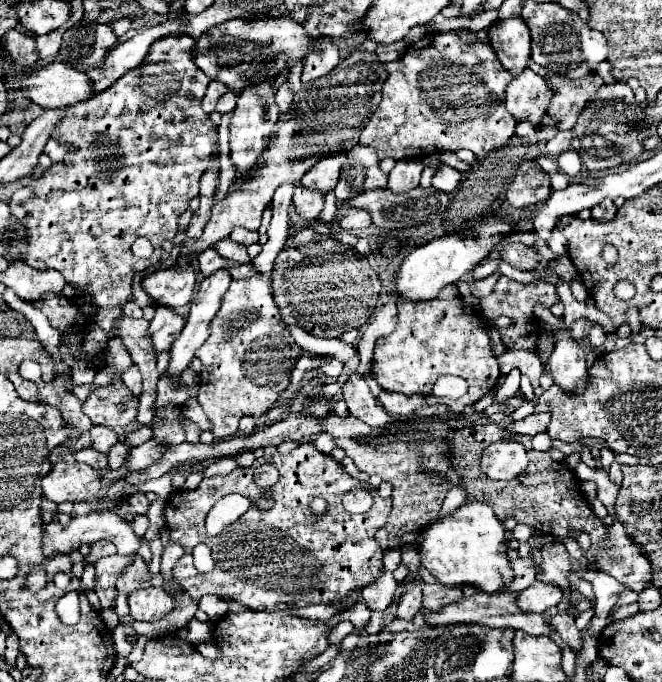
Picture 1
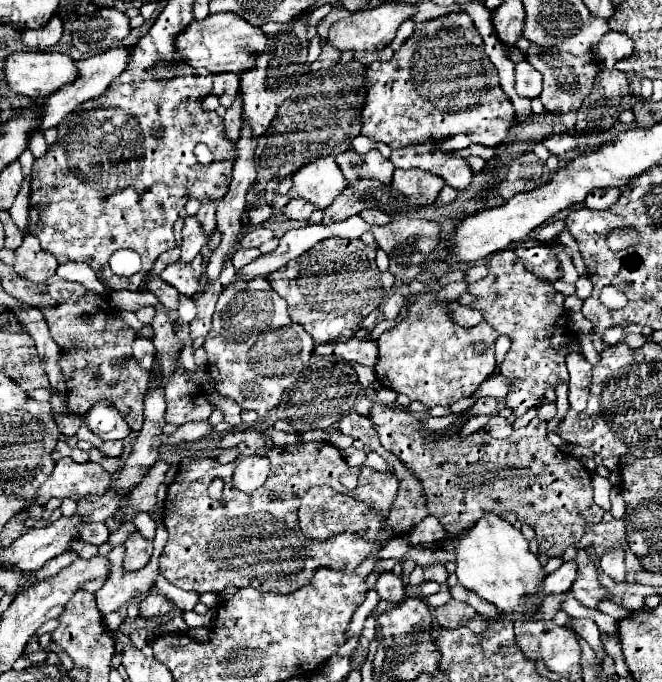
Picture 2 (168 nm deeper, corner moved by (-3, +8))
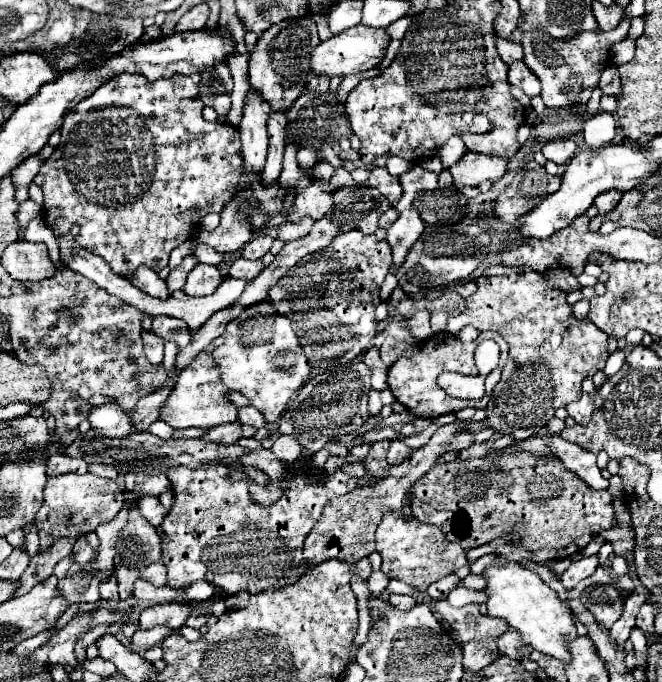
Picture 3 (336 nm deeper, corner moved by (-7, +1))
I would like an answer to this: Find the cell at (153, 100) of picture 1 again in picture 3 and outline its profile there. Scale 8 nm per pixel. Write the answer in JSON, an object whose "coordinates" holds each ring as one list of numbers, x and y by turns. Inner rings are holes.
{"coordinates":[[176,75,176,77,170,77,170,79,152,81,152,83,142,79,142,77,140,77,140,81,124,81,124,85,118,85,118,83,120,83,120,79,106,81,102,87,96,89,96,93,92,93,92,97,84,99,76,109,72,109,70,115,66,115,64,125,60,127,62,141,54,149,52,157,42,163,42,167,36,175,36,183,44,191,44,220,48,227,52,229,54,235,56,237,68,235,70,227,78,225,78,233,76,233,74,241,82,249,86,249,94,255,100,255,116,275,130,279,140,265,146,265,146,267,154,269,156,273,160,269,168,267,170,251,178,243,182,243,184,239,194,237,194,229,198,227,200,219,208,213,224,211,224,205,236,193,236,185,238,185,238,179,240,179,240,173,242,173,242,161,240,161,240,135,238,135,238,131,234,131,234,127,228,125,228,123,206,123,202,119,204,103,200,101,200,93,198,93,198,85,200,85,198,75,190,75,190,77,186,77,186,81,184,81,184,75],[47,209,57,209,59,215,47,215]]}

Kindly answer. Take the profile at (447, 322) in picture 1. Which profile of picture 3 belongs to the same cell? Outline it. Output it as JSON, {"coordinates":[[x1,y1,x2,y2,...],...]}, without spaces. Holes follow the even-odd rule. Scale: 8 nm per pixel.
{"coordinates":[[484,331,478,335,476,341,470,343,462,343,458,337,450,335,450,333,436,333,432,335,428,341,420,343,420,349,416,349,416,353,412,353,412,357,398,357,398,361,388,369,388,387,392,389,396,401,400,401,410,413,414,413,416,417,438,417,444,413,456,413,464,407,486,407,490,397,492,397,492,389,494,385,500,381,500,373,502,367,508,359,508,345,506,341,492,331],[482,339,494,339,500,345,500,369,494,369,492,373,486,375,486,393,482,399,474,399,474,401,464,401,464,399,456,399,450,397,444,389,438,387,436,379,440,373,444,371,454,371,454,373,462,373,462,375,480,375,476,365,474,365,474,349]]}

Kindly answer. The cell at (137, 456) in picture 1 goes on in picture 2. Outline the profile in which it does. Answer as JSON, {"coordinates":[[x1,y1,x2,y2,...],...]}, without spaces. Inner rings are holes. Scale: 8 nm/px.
{"coordinates":[[208,420,202,422,186,422,178,428,176,434,168,436,168,444,170,446,178,446,182,442,194,442,194,440,202,440,214,434,214,426]]}

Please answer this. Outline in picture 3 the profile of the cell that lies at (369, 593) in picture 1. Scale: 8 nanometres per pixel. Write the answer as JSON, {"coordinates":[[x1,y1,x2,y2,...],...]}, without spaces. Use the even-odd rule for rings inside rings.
{"coordinates":[[390,595,390,599,388,599,396,609,400,609,400,611,408,611,408,609,412,609,414,605,416,605,416,599,414,597,410,597,410,595]]}

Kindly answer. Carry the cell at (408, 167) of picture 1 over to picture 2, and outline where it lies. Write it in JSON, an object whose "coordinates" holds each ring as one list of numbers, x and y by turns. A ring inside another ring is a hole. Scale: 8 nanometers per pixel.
{"coordinates":[[396,168,392,186,400,190,412,202,414,208,420,210,424,206,430,206,436,200,444,182,436,174,420,168,410,168,410,170]]}

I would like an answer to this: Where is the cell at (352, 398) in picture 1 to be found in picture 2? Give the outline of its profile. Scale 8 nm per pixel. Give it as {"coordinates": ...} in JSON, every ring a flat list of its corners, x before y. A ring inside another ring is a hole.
{"coordinates":[[374,404,370,420,378,430,382,446,392,452,400,462,404,462,404,466,408,466,422,482,428,514,440,520,450,538,468,532,486,512,494,512,498,516,504,512,516,512,522,524,534,528,538,540,538,554,546,554,552,558,562,556,570,546,576,546,586,532,586,524,598,524,604,516,604,510,592,500,594,492,590,472,584,464,580,464,578,458,564,454,554,444,550,444,547,424,540,418,534,418,524,428,514,430,512,436,504,440,496,440,488,432,478,430,466,438,456,434,456,438,440,438,440,442,432,438,432,434,436,432,424,432,420,428,420,420,416,420,410,410,390,410,382,404]]}

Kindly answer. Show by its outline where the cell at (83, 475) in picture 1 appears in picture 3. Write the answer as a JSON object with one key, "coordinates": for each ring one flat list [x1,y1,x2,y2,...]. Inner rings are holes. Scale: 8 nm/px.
{"coordinates":[[64,473,58,477,50,477,44,487,44,505,40,507,34,521,40,531,40,549,50,547,58,537,94,531,100,523,110,521,122,509,122,503,124,491,112,479,104,479,94,473]]}

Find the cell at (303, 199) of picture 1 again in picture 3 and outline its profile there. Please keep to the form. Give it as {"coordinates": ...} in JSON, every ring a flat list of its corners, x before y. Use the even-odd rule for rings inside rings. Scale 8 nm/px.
{"coordinates":[[302,217,302,219,296,221,296,223,286,221,286,223,282,223,282,225,278,227,278,239,282,239,282,241,300,239,300,237,304,237,304,235,310,233,312,225,314,225,314,221,312,221,310,217]]}

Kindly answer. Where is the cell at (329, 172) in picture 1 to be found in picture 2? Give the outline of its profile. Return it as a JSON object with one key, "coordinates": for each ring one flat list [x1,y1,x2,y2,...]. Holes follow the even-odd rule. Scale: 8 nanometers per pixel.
{"coordinates":[[322,156,322,158,318,158,318,160,312,160,312,162,304,164,302,168,298,168,298,170,294,172,292,182,292,187,288,195,291,198,304,198,310,202,310,204,314,204,318,210,324,210,326,206,330,206,330,204,334,202,334,198,348,186,348,182,346,182,344,174,340,172,340,168,338,168,338,172,336,172,336,164,334,164,332,156,326,156,326,158]]}

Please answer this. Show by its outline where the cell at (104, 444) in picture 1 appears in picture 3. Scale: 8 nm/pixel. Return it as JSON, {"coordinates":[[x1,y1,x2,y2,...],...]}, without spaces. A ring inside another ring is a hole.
{"coordinates":[[116,403,94,407,88,421,92,431,100,433,102,437,128,437,128,433,132,433,130,417]]}

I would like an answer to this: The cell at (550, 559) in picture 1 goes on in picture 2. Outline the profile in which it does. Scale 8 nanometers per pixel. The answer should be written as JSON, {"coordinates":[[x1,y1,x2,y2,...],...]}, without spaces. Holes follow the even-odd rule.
{"coordinates":[[578,550,578,566,580,570,576,582,572,584,572,596,586,608,598,608,598,604,610,598,610,594,598,583,598,570,586,550],[580,556,585,562,580,562]]}

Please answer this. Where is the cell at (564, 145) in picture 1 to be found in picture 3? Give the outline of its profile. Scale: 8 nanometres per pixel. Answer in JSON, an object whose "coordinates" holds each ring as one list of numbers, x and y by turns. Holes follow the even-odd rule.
{"coordinates":[[558,139,558,141,550,141,542,147,542,153,548,161,554,161,558,165,570,161,576,153,576,143,570,139]]}

